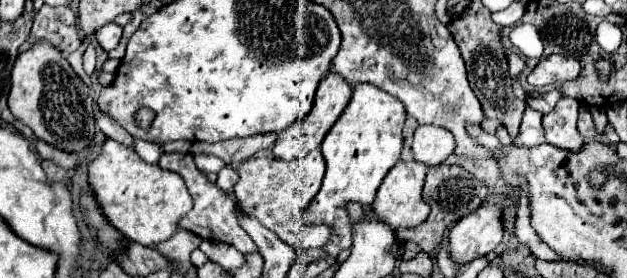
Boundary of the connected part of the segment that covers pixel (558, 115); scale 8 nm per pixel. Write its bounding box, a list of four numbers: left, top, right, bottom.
[543,97,584,153]

